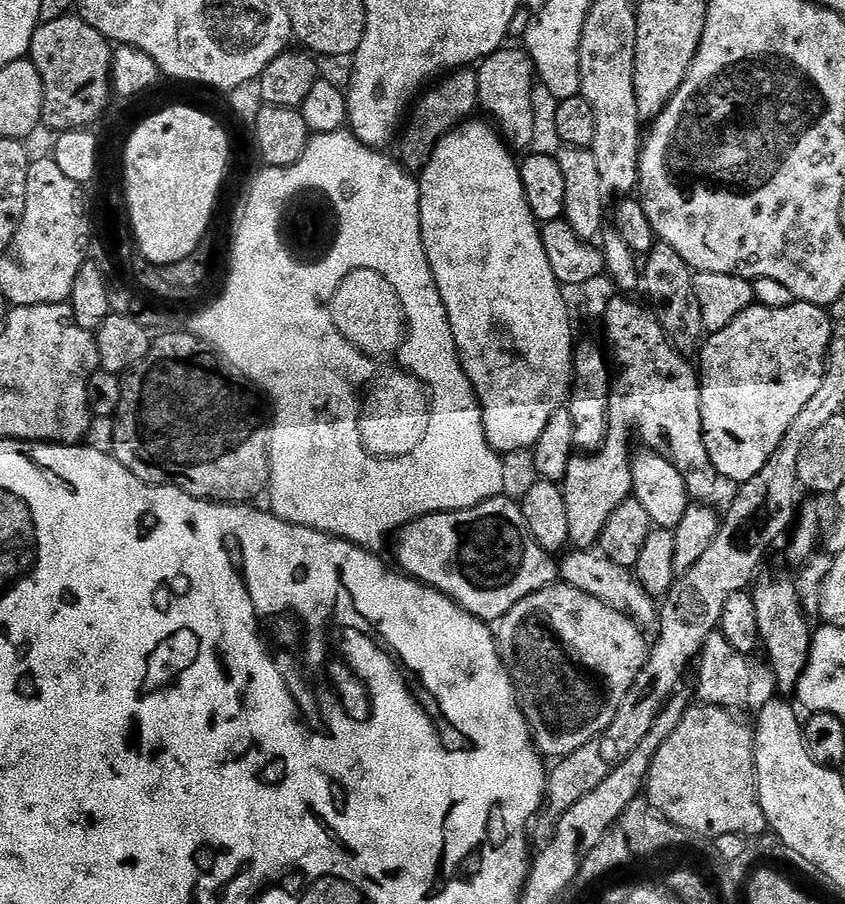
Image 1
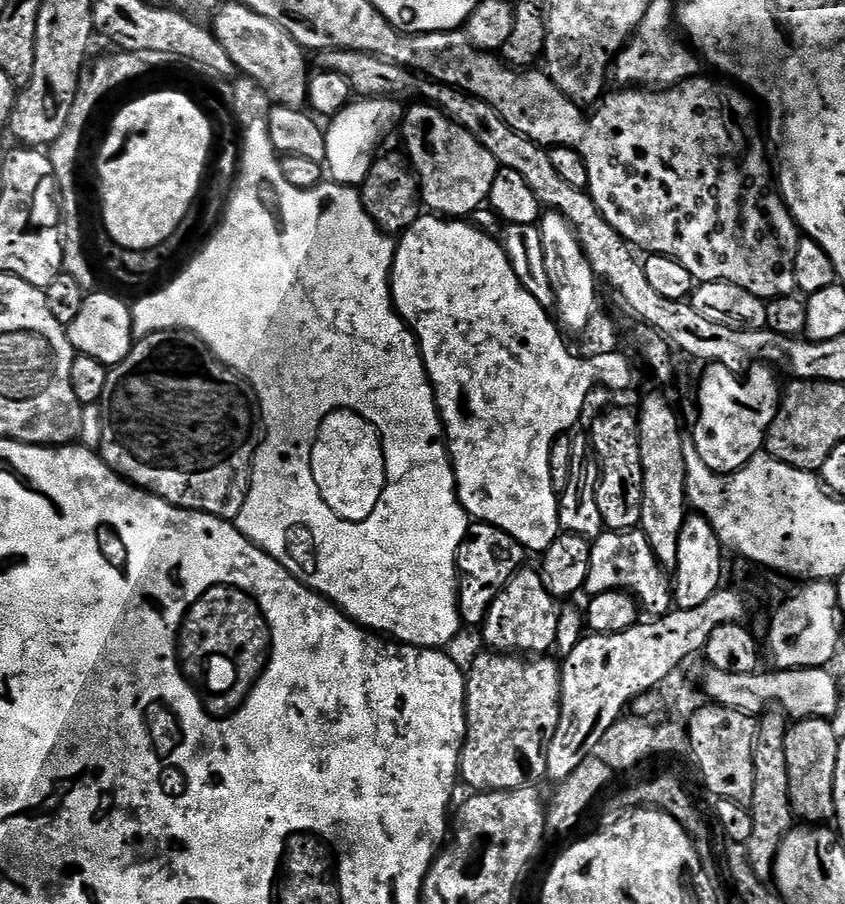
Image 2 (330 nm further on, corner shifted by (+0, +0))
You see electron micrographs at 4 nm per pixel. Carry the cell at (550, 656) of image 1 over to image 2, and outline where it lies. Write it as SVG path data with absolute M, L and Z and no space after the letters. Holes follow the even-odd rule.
M484 650L481 656L472 660L472 669L469 667L466 672L466 718L468 719L468 733L464 739L464 749L460 755L460 780L468 783L476 792L505 792L515 788L523 788L529 783L528 780L535 774L536 768L543 769L548 763L548 745L546 737L558 726L560 717L560 677L562 668L552 658L521 658L516 654L493 654Z

